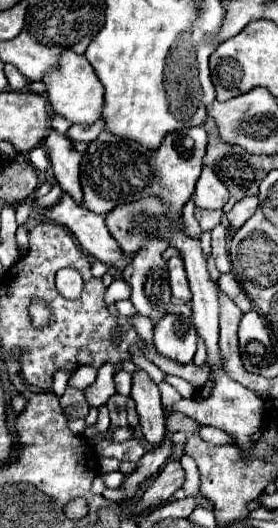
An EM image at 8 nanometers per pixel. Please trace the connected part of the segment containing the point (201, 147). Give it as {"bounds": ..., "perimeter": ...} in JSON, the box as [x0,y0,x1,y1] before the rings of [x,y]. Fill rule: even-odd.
{"bounds":[81,127,207,221],"perimeter":[[[203,127],[183,129],[167,135],[157,151],[139,151],[139,143],[123,141],[109,131],[103,131],[91,141],[81,163],[81,185],[85,193],[85,207],[95,213],[107,213],[121,203],[139,201],[155,195],[167,207],[171,221],[181,219],[185,203],[195,193],[195,183],[203,169],[203,155],[207,149],[207,133]]]}

